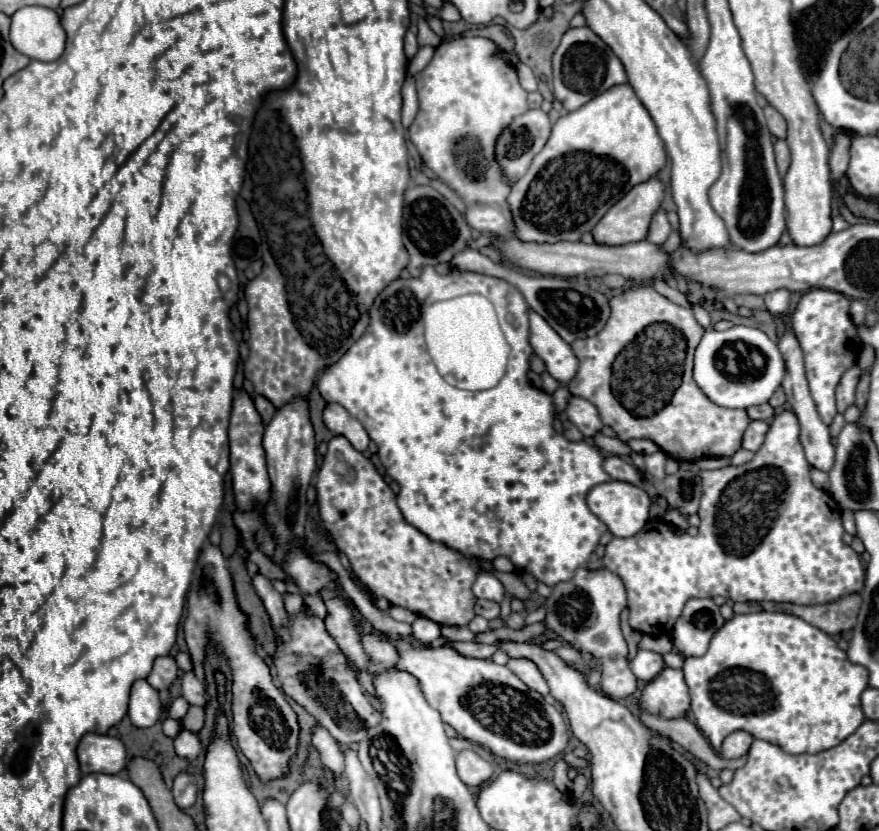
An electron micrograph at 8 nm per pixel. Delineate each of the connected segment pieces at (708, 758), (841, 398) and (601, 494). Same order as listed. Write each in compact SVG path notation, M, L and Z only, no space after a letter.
M640 712L640 720L660 732L662 736L668 736L670 740L678 742L686 752L690 752L694 758L706 762L708 766L712 766L714 770L724 770L724 768L730 768L730 770L736 770L740 766L744 766L746 762L746 756L742 758L736 758L736 760L726 760L722 756L718 756L712 746L708 744L708 740L700 734L700 730L688 720L688 718L672 718L672 720L666 720L666 718L660 718L656 714L650 714L650 712Z
M858 366L850 368L850 370L842 376L842 380L840 380L838 388L836 388L836 404L838 404L838 412L840 412L840 414L842 414L848 406L854 404L854 390L856 390L858 376L860 376Z
M612 480L590 490L588 508L608 526L612 536L628 538L644 528L650 498L638 486Z

